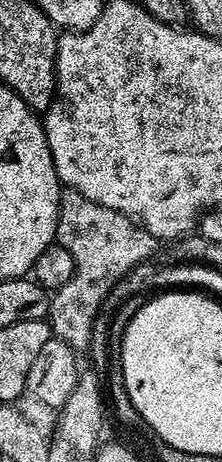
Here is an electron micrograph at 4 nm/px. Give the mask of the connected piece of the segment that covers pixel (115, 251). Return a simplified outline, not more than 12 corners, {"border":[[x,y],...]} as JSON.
{"border":[[60,193],[55,243],[74,278],[51,293],[55,339],[77,350],[110,290],[155,257],[141,224]]}

